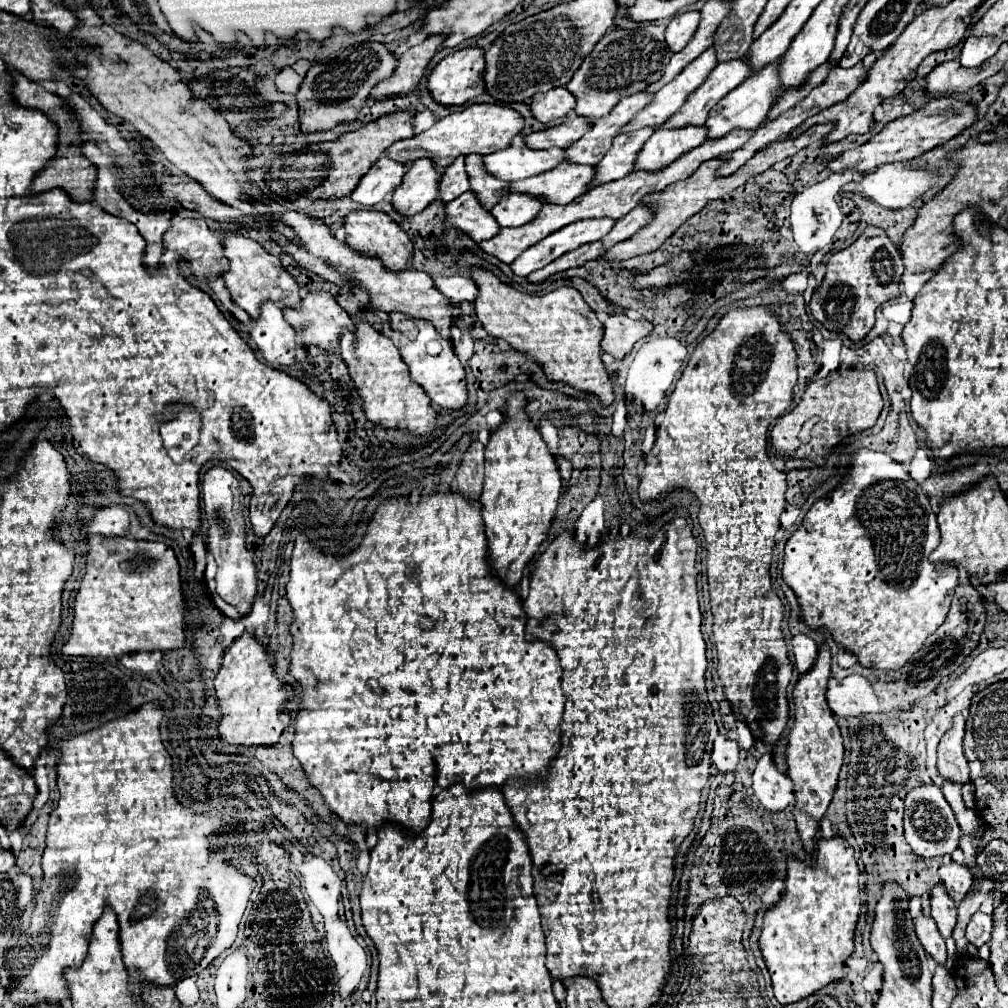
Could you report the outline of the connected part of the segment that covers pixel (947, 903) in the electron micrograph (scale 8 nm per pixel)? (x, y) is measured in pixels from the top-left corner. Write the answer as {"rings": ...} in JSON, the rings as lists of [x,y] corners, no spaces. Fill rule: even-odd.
{"rings":[[[942,884],[934,886],[930,906],[932,906],[932,918],[936,920],[936,926],[942,934],[942,938],[950,938],[952,930],[956,926],[956,904],[954,904],[954,900],[950,900],[946,896],[946,890],[942,888]]]}

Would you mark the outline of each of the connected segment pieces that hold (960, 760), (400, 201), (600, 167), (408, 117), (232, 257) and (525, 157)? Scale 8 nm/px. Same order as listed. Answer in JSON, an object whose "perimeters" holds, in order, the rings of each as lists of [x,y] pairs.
{"perimeters":[[[[958,714],[954,718],[954,726],[944,734],[938,746],[938,772],[942,778],[966,784],[968,778],[968,760],[962,754],[962,740],[964,740],[964,716]]],[[[416,160],[412,166],[408,166],[402,184],[394,190],[390,198],[392,208],[402,216],[414,216],[422,212],[430,202],[436,200],[440,176],[442,172],[430,166],[430,160]]],[[[642,128],[630,134],[618,134],[612,140],[612,148],[606,152],[602,162],[594,166],[594,180],[590,186],[600,186],[622,176],[628,176],[634,168],[634,156],[640,152],[642,144],[652,136],[652,128]]],[[[394,112],[388,114],[376,122],[370,122],[354,132],[342,134],[338,140],[330,142],[326,146],[328,156],[332,158],[332,168],[330,168],[330,176],[324,180],[322,186],[314,188],[312,192],[308,192],[310,200],[334,200],[334,198],[344,198],[352,192],[352,188],[358,184],[358,180],[364,176],[366,170],[370,170],[374,166],[374,162],[380,158],[380,154],[392,146],[398,140],[404,138],[412,138],[414,130],[412,130],[412,120],[414,120],[414,112]]],[[[228,234],[224,240],[224,248],[226,248],[226,258],[230,260],[230,270],[224,276],[226,288],[232,300],[240,308],[244,308],[250,314],[250,318],[260,316],[260,306],[266,300],[272,300],[286,308],[300,308],[300,288],[296,280],[282,268],[278,256],[268,254],[258,242],[242,238],[240,234]]],[[[508,146],[500,152],[484,156],[482,162],[484,162],[484,170],[490,176],[512,182],[554,168],[556,164],[564,162],[564,152],[558,148],[532,150],[524,146]]]]}

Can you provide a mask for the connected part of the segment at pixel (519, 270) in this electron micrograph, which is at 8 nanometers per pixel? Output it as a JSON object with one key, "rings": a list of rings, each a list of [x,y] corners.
{"rings":[[[584,220],[578,224],[568,224],[562,228],[562,232],[554,232],[540,240],[538,244],[532,244],[528,250],[524,250],[512,264],[512,272],[516,276],[528,276],[530,272],[544,268],[558,256],[580,248],[582,244],[596,242],[602,236],[606,236],[614,226],[614,220]]]}

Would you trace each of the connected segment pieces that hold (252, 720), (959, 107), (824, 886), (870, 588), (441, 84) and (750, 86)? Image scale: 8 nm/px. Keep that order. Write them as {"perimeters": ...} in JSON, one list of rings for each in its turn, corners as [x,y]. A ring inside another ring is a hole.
{"perimeters":[[[[244,632],[224,654],[220,672],[214,680],[216,700],[222,718],[218,720],[218,738],[232,746],[272,746],[278,742],[284,728],[290,724],[290,714],[284,710],[288,686],[274,674],[272,654],[258,640]]],[[[948,96],[934,98],[922,110],[918,110],[910,116],[896,118],[890,124],[886,124],[884,130],[878,132],[874,138],[870,138],[866,144],[840,154],[836,160],[832,160],[828,164],[828,168],[832,172],[844,172],[846,168],[854,166],[858,172],[868,172],[868,170],[874,170],[888,162],[910,160],[910,158],[922,156],[924,152],[928,152],[928,150],[952,140],[960,132],[964,132],[968,126],[974,124],[976,116],[978,116],[978,108],[972,102],[964,102],[964,100],[956,100],[956,98],[948,98]]],[[[832,838],[832,840],[820,840],[818,842],[818,860],[816,860],[816,866],[810,868],[806,864],[802,864],[800,860],[788,860],[788,876],[786,876],[786,894],[782,896],[782,900],[770,908],[766,914],[764,914],[764,930],[762,930],[762,936],[760,936],[760,950],[762,950],[762,956],[764,956],[764,962],[770,970],[770,976],[772,976],[772,986],[774,986],[774,996],[776,1000],[782,1004],[782,1006],[788,1006],[788,1004],[794,1004],[794,1002],[800,1002],[808,996],[812,996],[814,992],[822,990],[824,986],[832,984],[832,982],[838,982],[842,980],[846,974],[842,972],[844,970],[844,964],[846,960],[852,956],[854,952],[854,930],[856,930],[856,924],[858,924],[858,916],[860,916],[860,870],[858,870],[858,864],[854,860],[854,850],[848,846],[848,842],[844,838]]],[[[862,448],[854,454],[854,466],[850,468],[848,480],[838,486],[832,494],[828,494],[826,498],[818,500],[806,514],[806,518],[802,520],[800,528],[792,534],[792,538],[786,544],[784,550],[784,568],[782,568],[782,578],[784,582],[792,588],[792,592],[798,598],[800,604],[800,620],[806,622],[812,630],[824,628],[832,634],[834,642],[838,646],[842,646],[844,650],[848,650],[850,654],[854,654],[858,658],[858,662],[864,668],[878,668],[878,670],[900,670],[910,656],[914,656],[922,644],[926,642],[926,638],[930,634],[934,634],[946,620],[946,614],[950,610],[950,602],[954,596],[954,590],[958,586],[958,570],[950,568],[950,566],[942,566],[942,564],[932,564],[928,560],[928,556],[932,554],[932,550],[940,544],[940,530],[936,524],[936,514],[930,506],[928,496],[922,492],[922,488],[910,478],[910,474],[904,470],[902,464],[894,462],[888,454],[884,452],[874,452],[868,448]]],[[[480,48],[458,50],[430,72],[426,90],[442,106],[462,106],[480,96],[482,90],[484,52]]],[[[770,64],[764,70],[752,74],[750,78],[744,80],[742,86],[736,86],[728,96],[724,96],[712,110],[710,116],[706,120],[706,140],[720,140],[726,134],[730,134],[732,130],[750,130],[750,128],[758,128],[772,106],[772,96],[774,90],[778,88],[778,66]]]]}

